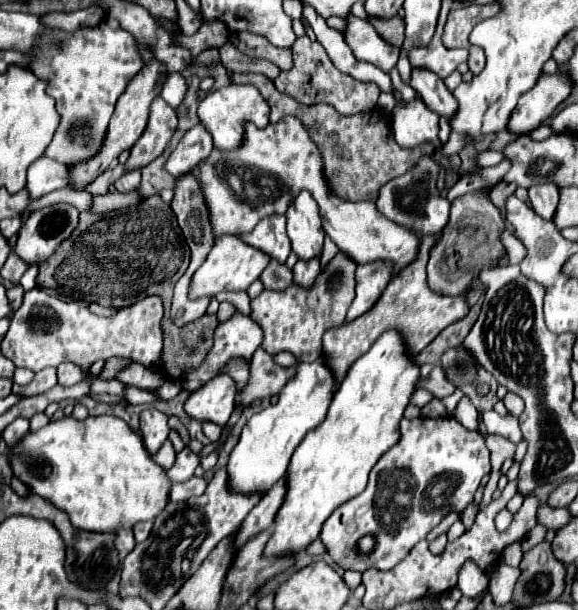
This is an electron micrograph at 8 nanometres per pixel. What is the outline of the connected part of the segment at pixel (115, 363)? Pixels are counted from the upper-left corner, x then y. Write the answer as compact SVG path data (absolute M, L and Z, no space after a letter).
M111 358L111 360L105 364L105 368L103 368L103 372L101 372L101 378L103 378L103 380L113 378L113 376L115 376L119 370L123 370L127 364L129 364L129 360L125 360L125 358Z

